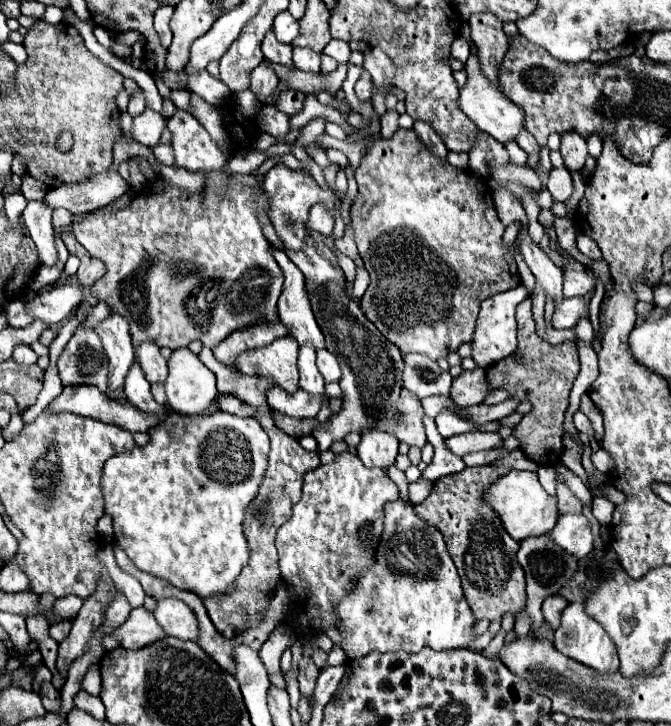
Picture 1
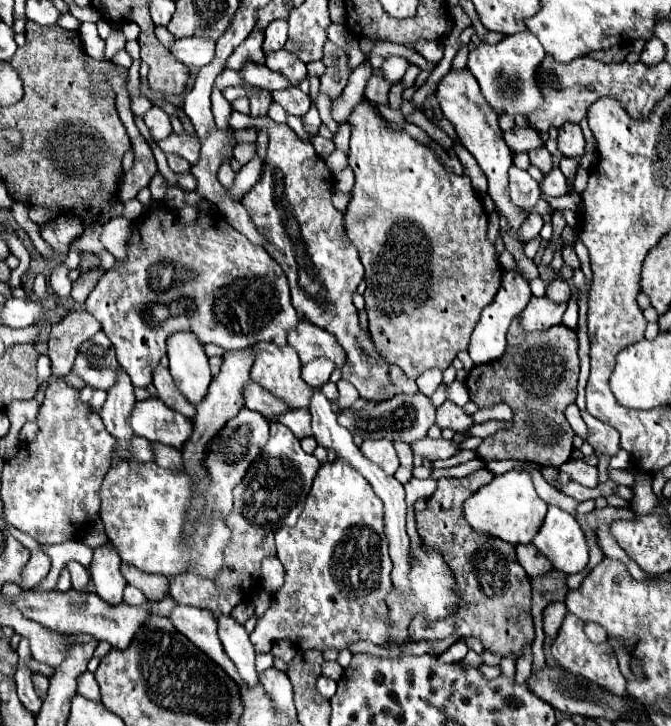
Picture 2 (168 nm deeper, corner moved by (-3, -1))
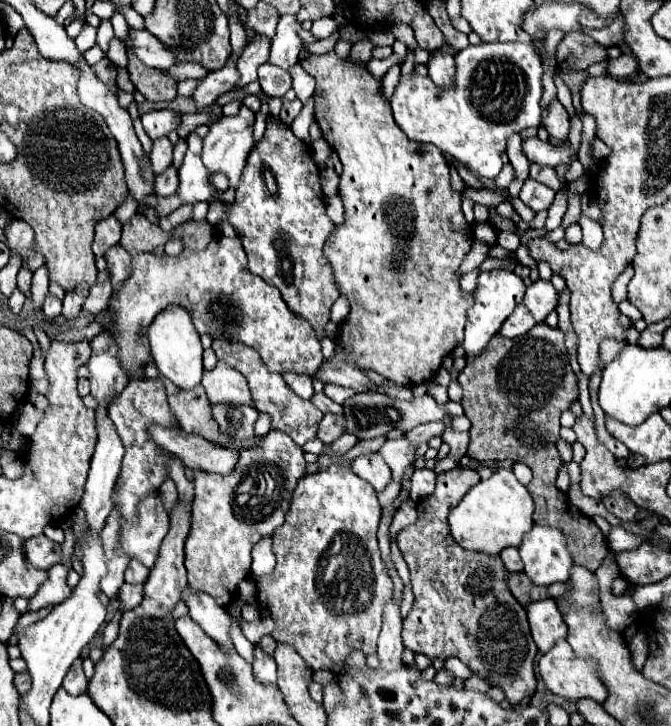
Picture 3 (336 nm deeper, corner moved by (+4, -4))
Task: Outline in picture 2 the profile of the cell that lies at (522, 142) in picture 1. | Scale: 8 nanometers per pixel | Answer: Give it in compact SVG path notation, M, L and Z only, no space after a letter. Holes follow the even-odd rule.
M545 147L543 149L533 149L529 153L529 157L531 157L531 165L535 165L541 173L549 173L553 169L553 157Z

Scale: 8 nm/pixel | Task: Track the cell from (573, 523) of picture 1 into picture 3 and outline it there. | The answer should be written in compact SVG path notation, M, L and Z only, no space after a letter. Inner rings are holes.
M534 524L534 528L524 534L518 550L524 560L524 572L534 584L550 586L554 582L568 582L574 562L566 536L558 528Z

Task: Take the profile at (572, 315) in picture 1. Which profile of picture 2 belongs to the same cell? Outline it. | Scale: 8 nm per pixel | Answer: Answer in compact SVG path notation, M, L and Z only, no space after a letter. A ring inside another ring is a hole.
M531 297L525 311L519 315L523 331L545 331L553 325L561 325L561 317L565 313L565 303L555 305L547 297Z

